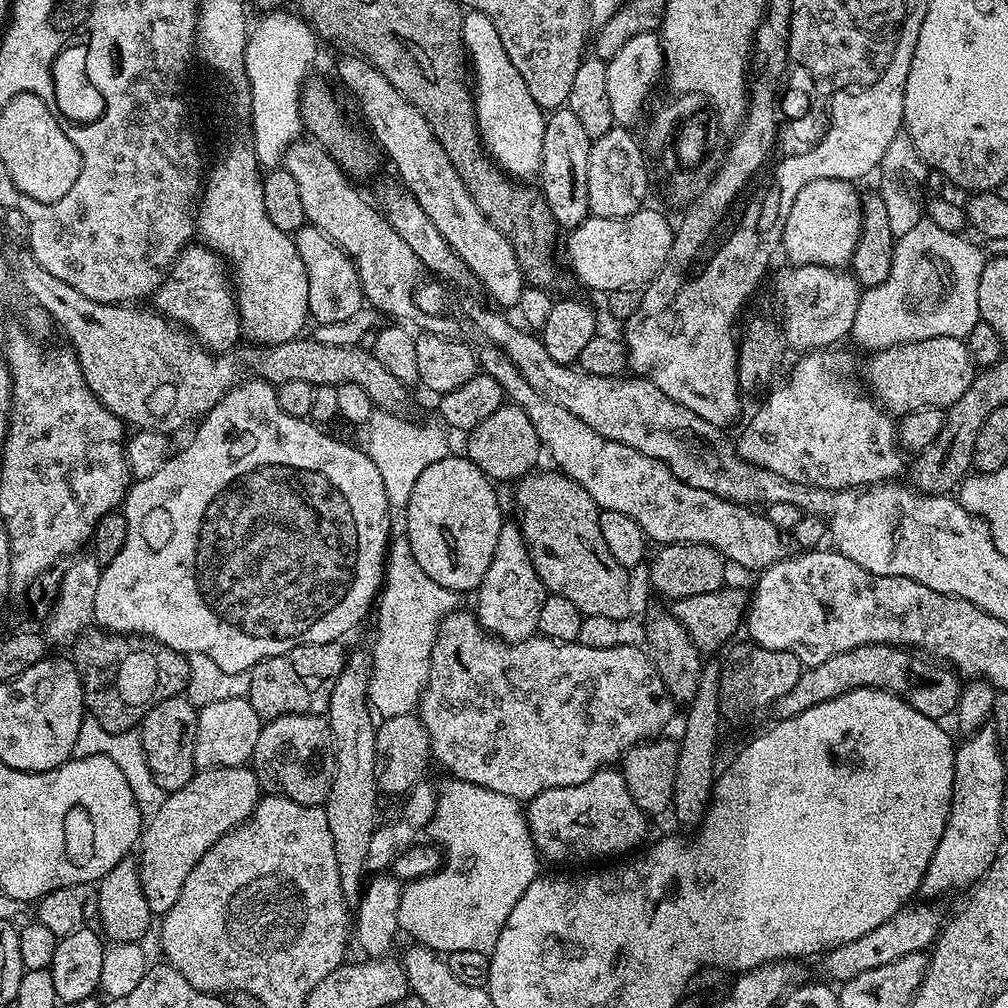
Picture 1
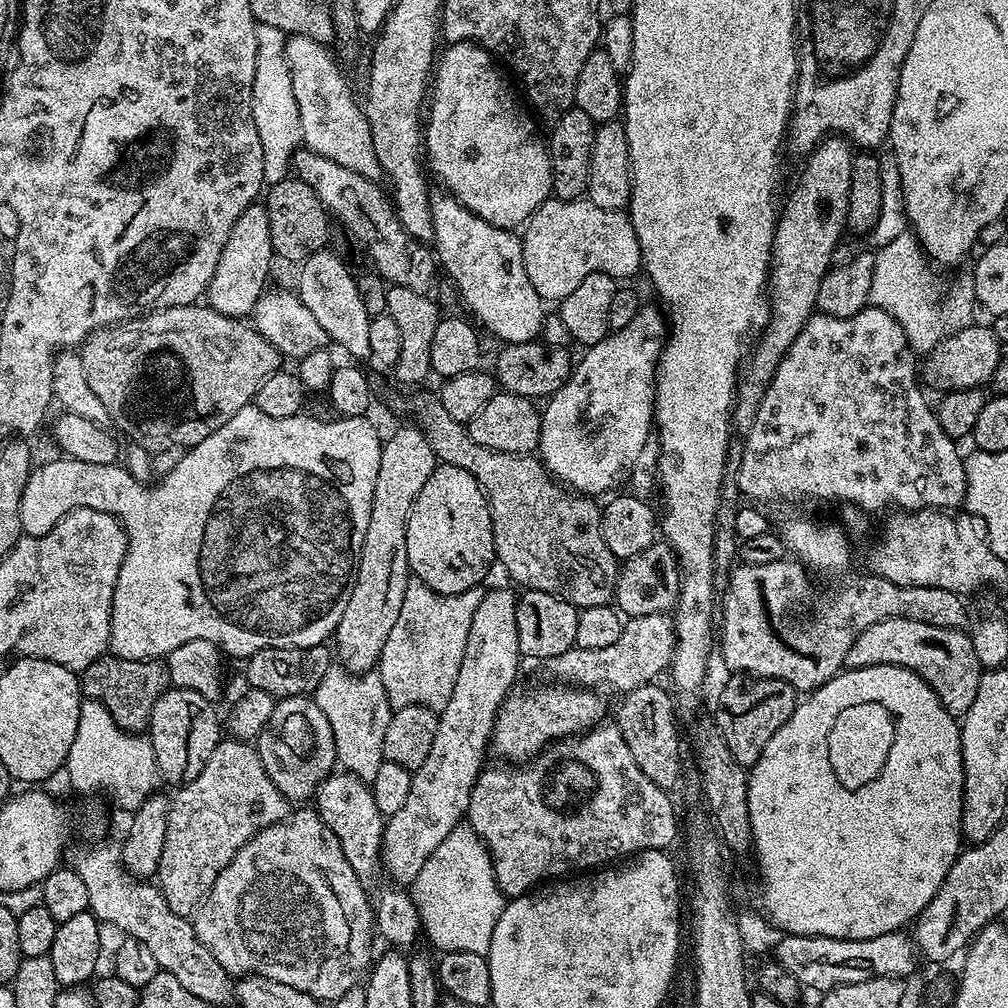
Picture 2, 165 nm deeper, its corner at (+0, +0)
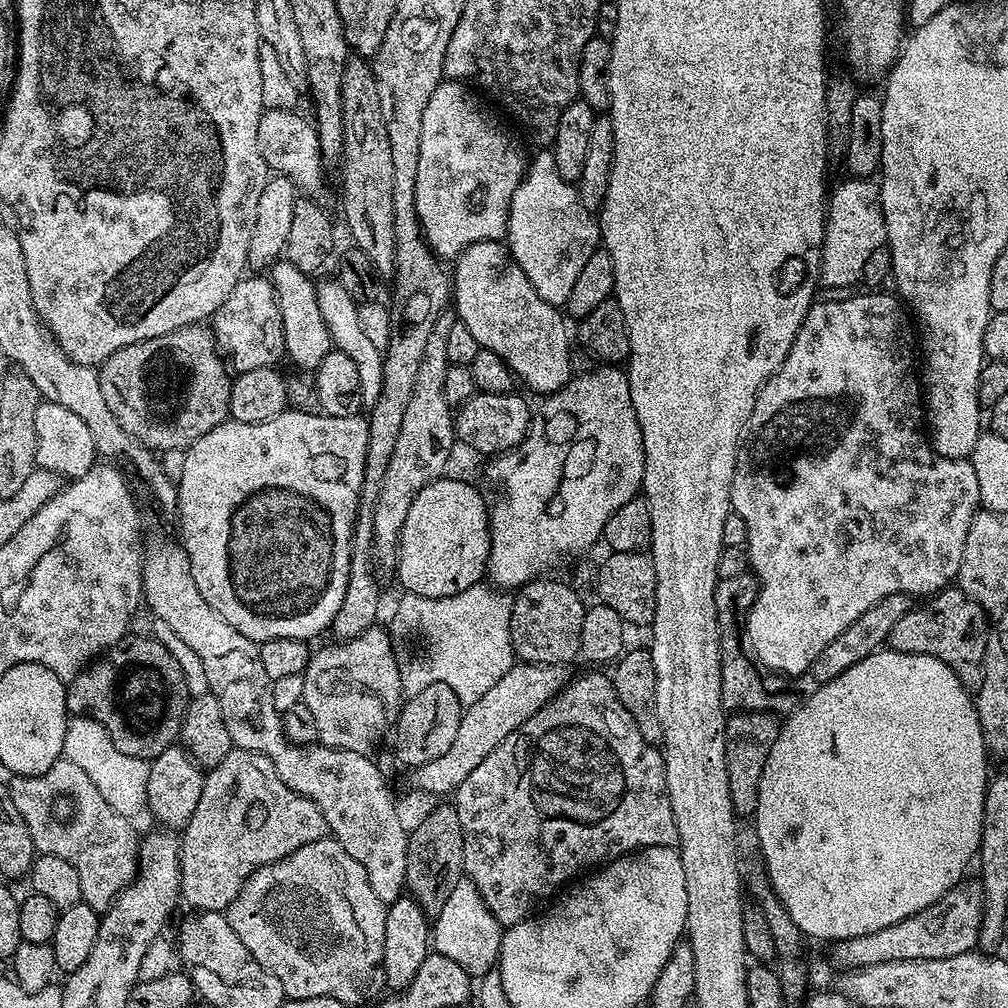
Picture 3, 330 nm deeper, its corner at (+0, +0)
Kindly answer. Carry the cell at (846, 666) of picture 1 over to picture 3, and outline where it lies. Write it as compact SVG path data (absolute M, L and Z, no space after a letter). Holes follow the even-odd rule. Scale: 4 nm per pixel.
M949 586L921 604L924 604L921 608L920 605L914 606L902 614L894 630L890 630L887 647L893 652L926 654L938 658L938 662L946 662L946 666L958 674L958 682L962 682L967 692L974 694L982 686L990 627L983 606L977 600L971 600L959 586Z

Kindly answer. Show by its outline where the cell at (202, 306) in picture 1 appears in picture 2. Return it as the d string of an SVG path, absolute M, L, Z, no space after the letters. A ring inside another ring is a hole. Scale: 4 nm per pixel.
M257 202L242 210L238 222L234 222L234 230L230 230L230 238L226 238L226 246L214 270L214 278L210 278L208 283L207 307L218 310L218 314L237 318L251 317L258 298L266 291L264 283L268 280L272 260L274 253L270 242L268 210L263 203Z

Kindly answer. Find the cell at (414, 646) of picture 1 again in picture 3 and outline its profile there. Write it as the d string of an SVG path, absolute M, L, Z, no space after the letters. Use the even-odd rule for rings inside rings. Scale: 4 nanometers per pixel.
M481 582L470 586L470 590L462 590L462 594L454 594L446 598L426 598L413 592L404 592L401 597L401 600L396 604L397 626L405 628L408 632L417 632L424 639L424 656L410 661L409 664L406 664L406 662L400 664L401 686L408 696L418 694L418 690L426 690L426 686L430 686L431 684L445 684L446 686L450 686L450 690L454 690L454 694L458 694L461 705L467 706L478 702L478 698L482 698L482 694L486 694L486 690L490 690L490 686L494 686L494 682L498 682L498 678L502 678L502 674L506 674L506 670L512 668L514 653L512 650L512 639L510 638L510 614L512 613L513 597L507 591L497 590L495 587Z

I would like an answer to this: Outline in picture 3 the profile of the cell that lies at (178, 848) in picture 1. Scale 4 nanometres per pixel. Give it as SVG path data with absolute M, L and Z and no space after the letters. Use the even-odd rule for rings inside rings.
M233 748L226 754L226 758L222 758L222 762L218 762L218 766L207 769L202 786L202 798L198 798L198 806L194 809L194 815L178 836L180 841L180 895L183 903L185 905L188 903L189 909L197 912L224 912L234 902L234 898L238 898L242 886L248 881L250 874L254 874L254 870L258 870L270 862L278 862L282 858L286 858L286 854L294 854L294 850L306 846L310 842L325 839L327 832L328 827L322 818L322 810L318 810L318 806L314 806L314 802L310 802L310 798L290 790L290 786L286 786L286 782L282 782L282 778L278 778L278 770L274 770L274 762L270 762L270 758L266 758L262 754L254 754L250 750Z

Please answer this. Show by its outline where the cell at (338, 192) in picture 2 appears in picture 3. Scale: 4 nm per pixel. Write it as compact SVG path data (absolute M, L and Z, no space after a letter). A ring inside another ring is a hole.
M270 108L265 110L258 122L258 150L273 173L290 176L297 189L304 194L316 194L324 184L326 161L320 155L320 143L316 125L311 119L299 116L291 108Z

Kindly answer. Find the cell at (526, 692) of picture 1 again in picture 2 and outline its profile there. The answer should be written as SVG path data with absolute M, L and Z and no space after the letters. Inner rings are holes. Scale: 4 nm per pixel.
M552 682L549 688L536 688L525 696L509 694L504 705L496 711L496 721L492 727L490 741L491 755L497 756L500 762L527 762L534 756L540 755L549 744L565 738L575 738L590 728L596 727L605 719L604 700L599 691L590 688L578 688L563 682Z

